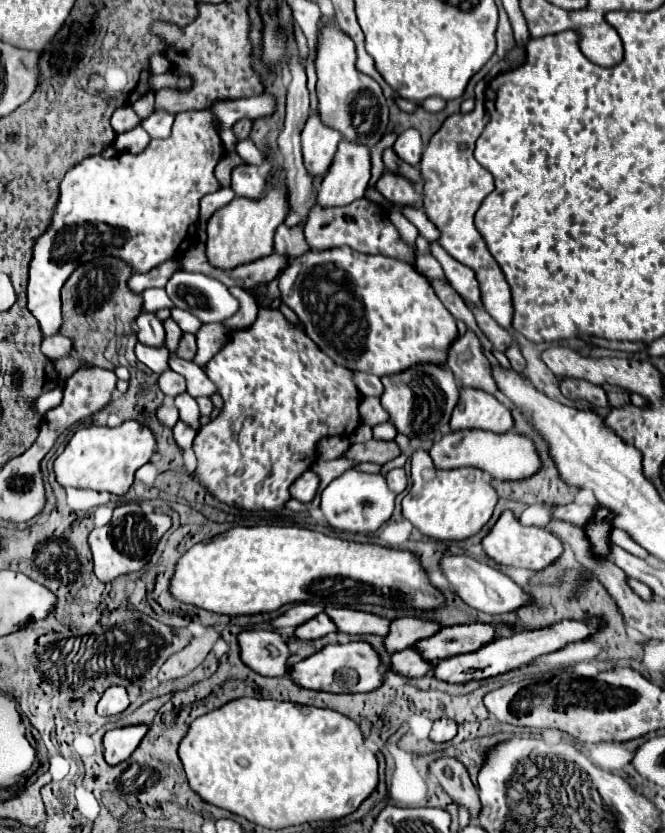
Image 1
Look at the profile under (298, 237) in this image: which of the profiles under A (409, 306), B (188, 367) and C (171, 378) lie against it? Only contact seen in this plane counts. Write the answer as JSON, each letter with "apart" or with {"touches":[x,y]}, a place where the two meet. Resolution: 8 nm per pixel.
{"A":{"touches":[300,254]},"B":"apart","C":"apart"}

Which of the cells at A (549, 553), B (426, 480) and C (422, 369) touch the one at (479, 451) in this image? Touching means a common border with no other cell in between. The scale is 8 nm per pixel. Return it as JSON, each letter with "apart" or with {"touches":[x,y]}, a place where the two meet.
{"A":"apart","B":{"touches":[457,467]},"C":{"touches":[442,436]}}

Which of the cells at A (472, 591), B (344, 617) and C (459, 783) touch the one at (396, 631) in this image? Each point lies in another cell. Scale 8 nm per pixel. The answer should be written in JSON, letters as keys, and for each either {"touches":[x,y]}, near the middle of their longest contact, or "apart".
{"A":"apart","B":{"touches":[388,629]},"C":"apart"}

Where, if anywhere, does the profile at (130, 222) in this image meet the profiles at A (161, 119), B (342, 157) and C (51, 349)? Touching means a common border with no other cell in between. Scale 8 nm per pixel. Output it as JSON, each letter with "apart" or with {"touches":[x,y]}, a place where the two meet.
{"A":{"touches":[170,131]},"B":"apart","C":{"touches":[50,334]}}

